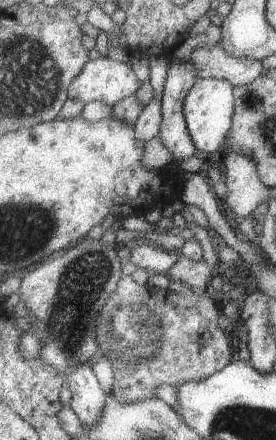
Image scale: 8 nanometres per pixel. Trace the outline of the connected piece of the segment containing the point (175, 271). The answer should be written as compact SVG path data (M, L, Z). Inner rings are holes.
M181 256L180 261L166 275L171 281L178 281L198 290L201 294L210 293L210 282L216 275L216 267L206 265L205 261L194 261Z

